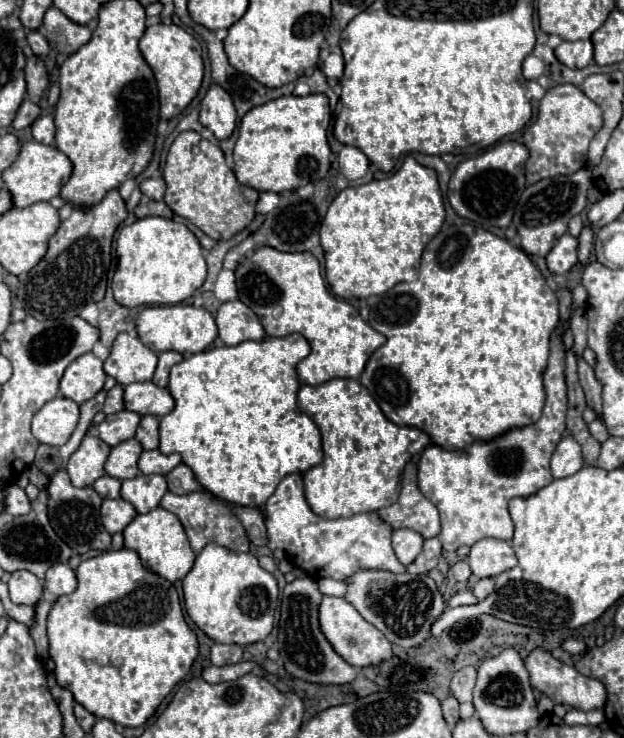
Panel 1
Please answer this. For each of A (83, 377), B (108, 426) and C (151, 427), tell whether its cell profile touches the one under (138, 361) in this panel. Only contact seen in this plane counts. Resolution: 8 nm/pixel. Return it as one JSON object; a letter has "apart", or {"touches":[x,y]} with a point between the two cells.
{"A":{"touches":[104,369]},"B":"apart","C":"apart"}

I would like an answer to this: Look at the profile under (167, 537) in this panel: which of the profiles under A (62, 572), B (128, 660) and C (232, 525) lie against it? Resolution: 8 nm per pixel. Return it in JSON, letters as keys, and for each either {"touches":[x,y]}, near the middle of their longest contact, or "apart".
{"A":"apart","B":{"touches":[146,566]},"C":{"touches":[182,527]}}

